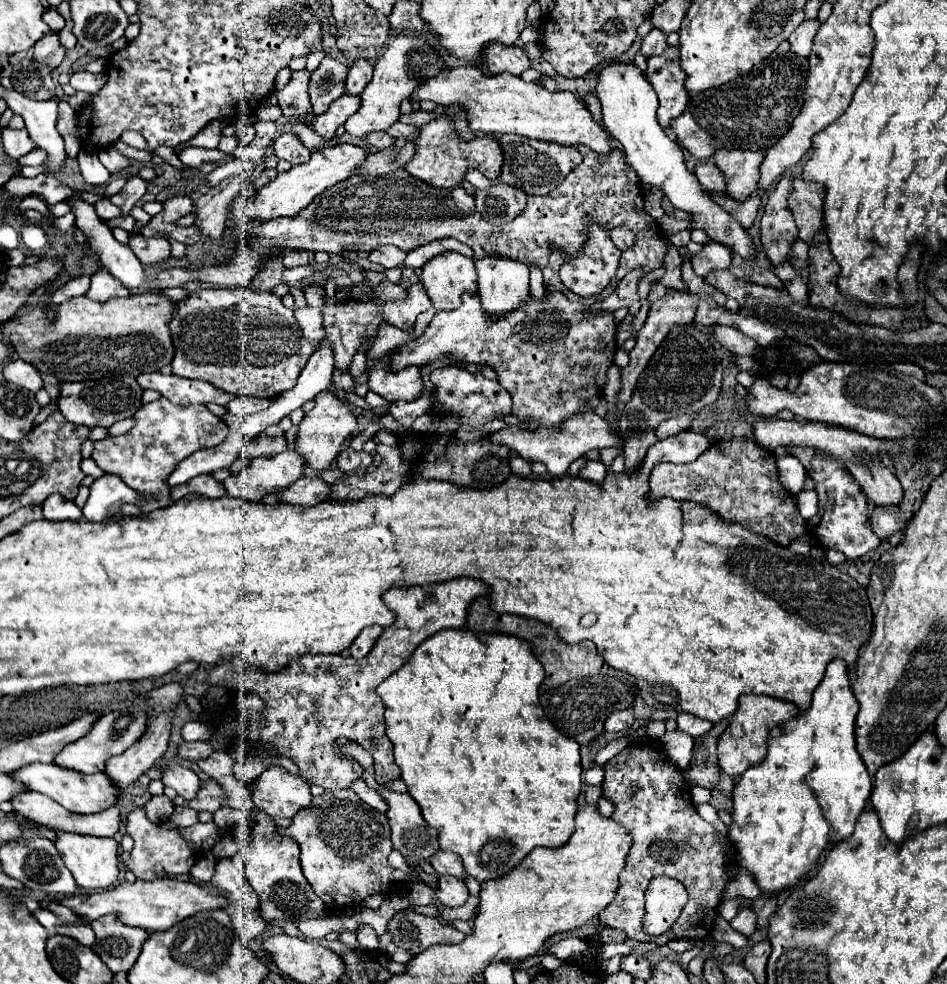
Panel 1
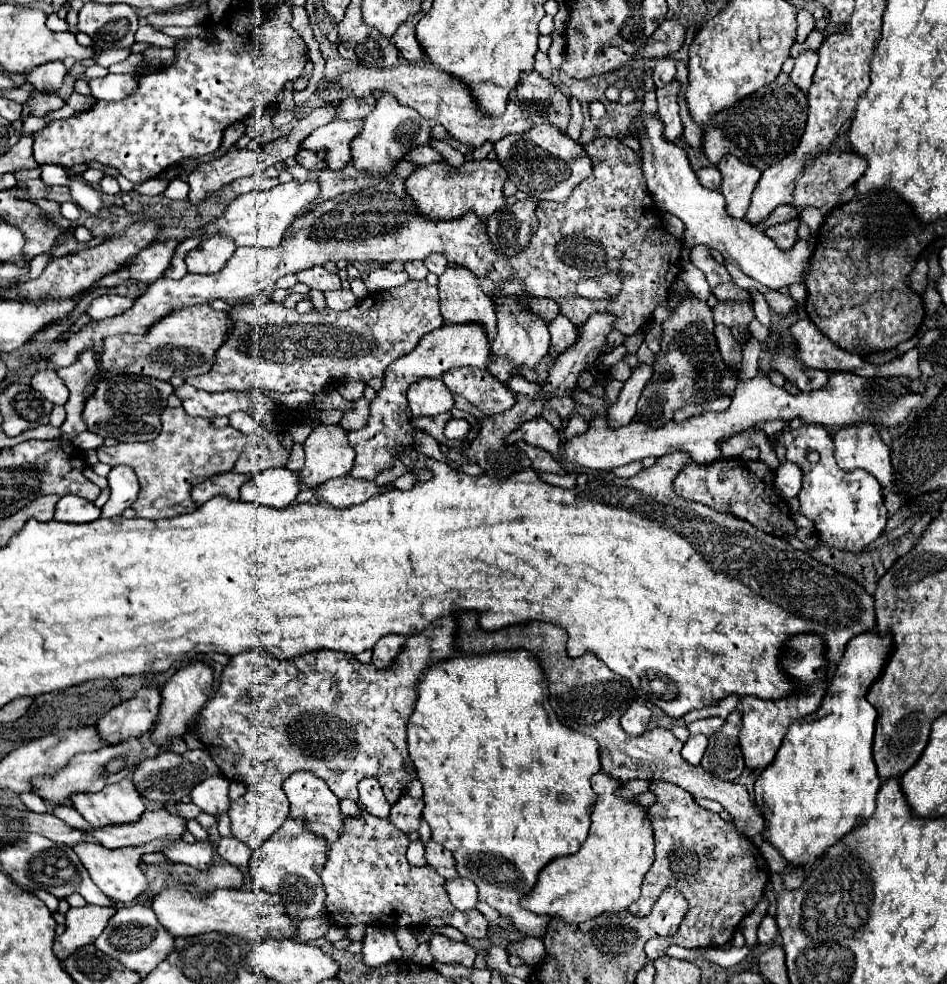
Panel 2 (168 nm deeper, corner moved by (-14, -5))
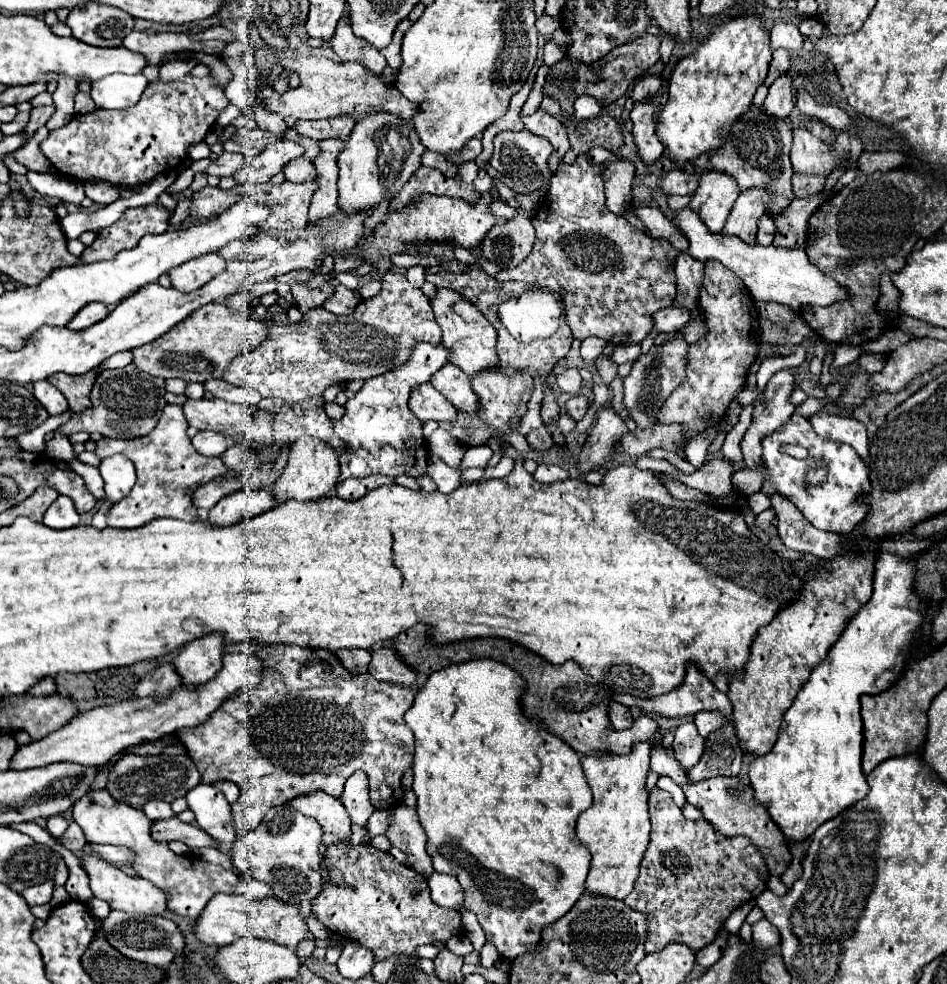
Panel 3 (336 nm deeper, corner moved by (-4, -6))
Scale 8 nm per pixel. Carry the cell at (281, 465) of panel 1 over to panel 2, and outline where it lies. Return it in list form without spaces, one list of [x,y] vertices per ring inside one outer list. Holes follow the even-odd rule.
[[[284,467],[266,469],[254,475],[246,485],[240,487],[240,501],[282,509],[288,507],[300,493],[298,473]]]

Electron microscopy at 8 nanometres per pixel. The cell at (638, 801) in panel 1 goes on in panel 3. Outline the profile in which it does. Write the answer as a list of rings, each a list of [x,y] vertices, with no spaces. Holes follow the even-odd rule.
[[[654,788],[650,792],[648,806],[650,806],[650,820],[652,820],[650,844],[640,862],[640,874],[636,878],[634,890],[626,896],[624,904],[628,904],[634,910],[650,914],[648,936],[644,943],[646,954],[664,950],[668,944],[674,944],[674,942],[686,944],[696,953],[716,938],[724,920],[730,916],[730,912],[736,906],[764,892],[770,874],[762,860],[762,854],[756,850],[756,846],[752,846],[748,838],[722,836],[720,832],[712,828],[708,820],[688,822],[668,792]]]

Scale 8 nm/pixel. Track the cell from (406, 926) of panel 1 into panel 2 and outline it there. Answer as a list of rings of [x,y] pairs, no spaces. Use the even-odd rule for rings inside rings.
[[[434,935],[428,945],[434,955],[434,961],[438,961],[438,963],[446,963],[446,965],[460,963],[464,967],[474,965],[476,953],[474,953],[474,947],[468,943],[456,943],[444,935]]]

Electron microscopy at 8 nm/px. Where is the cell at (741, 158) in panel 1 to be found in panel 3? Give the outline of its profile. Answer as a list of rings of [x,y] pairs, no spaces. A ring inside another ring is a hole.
[[[706,170],[700,174],[700,190],[692,196],[690,206],[700,210],[700,216],[712,232],[720,232],[738,194],[738,182],[732,176],[718,170]]]

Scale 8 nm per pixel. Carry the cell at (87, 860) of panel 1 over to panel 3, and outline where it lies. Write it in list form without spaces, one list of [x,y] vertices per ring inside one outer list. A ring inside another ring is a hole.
[[[84,852],[80,856],[80,864],[84,872],[90,876],[90,888],[92,894],[100,900],[106,900],[112,910],[122,910],[128,914],[162,914],[166,908],[166,896],[160,888],[156,888],[152,882],[144,878],[130,878],[114,864],[108,864],[94,852]]]

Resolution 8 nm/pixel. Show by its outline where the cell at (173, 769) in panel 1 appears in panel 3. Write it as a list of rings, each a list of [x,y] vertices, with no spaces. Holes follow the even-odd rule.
[[[198,784],[186,794],[188,808],[196,814],[198,826],[214,838],[214,848],[222,854],[232,854],[236,830],[232,826],[230,804],[214,784]]]

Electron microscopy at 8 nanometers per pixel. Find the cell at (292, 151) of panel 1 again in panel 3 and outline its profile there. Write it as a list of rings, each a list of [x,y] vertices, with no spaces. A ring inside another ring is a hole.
[[[300,156],[300,158],[296,158],[284,166],[284,176],[290,182],[306,182],[306,180],[316,178],[316,168],[308,158]]]

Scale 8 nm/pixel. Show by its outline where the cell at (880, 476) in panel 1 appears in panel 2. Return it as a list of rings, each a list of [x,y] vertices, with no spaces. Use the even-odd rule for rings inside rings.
[[[850,425],[842,427],[832,437],[836,445],[836,463],[846,469],[870,471],[882,487],[892,489],[892,465],[890,449],[882,443],[874,425]]]

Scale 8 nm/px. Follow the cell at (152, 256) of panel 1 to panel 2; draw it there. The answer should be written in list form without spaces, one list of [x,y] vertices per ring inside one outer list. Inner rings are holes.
[[[208,237],[202,239],[196,249],[186,255],[187,271],[210,275],[226,265],[226,261],[236,251],[236,245],[226,237]]]

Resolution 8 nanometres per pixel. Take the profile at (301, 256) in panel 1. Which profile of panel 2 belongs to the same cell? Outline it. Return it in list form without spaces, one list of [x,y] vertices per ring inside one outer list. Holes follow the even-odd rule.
[[[312,267],[312,269],[306,269],[302,273],[296,273],[296,279],[304,285],[308,285],[310,289],[318,289],[322,293],[326,291],[336,291],[336,289],[342,289],[342,283],[340,283],[340,277],[336,277],[334,273],[328,273],[324,267]]]

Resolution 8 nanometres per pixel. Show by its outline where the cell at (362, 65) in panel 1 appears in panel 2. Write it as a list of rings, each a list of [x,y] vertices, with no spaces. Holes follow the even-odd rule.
[[[370,95],[366,99],[356,99],[348,97],[338,109],[336,109],[336,119],[342,121],[352,121],[352,119],[364,119],[376,105],[376,99]]]

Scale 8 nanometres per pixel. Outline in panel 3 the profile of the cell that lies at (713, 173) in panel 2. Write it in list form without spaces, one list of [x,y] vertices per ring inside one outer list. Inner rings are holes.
[[[672,168],[662,178],[662,188],[668,196],[692,196],[698,190],[698,174],[688,174],[686,170]]]

